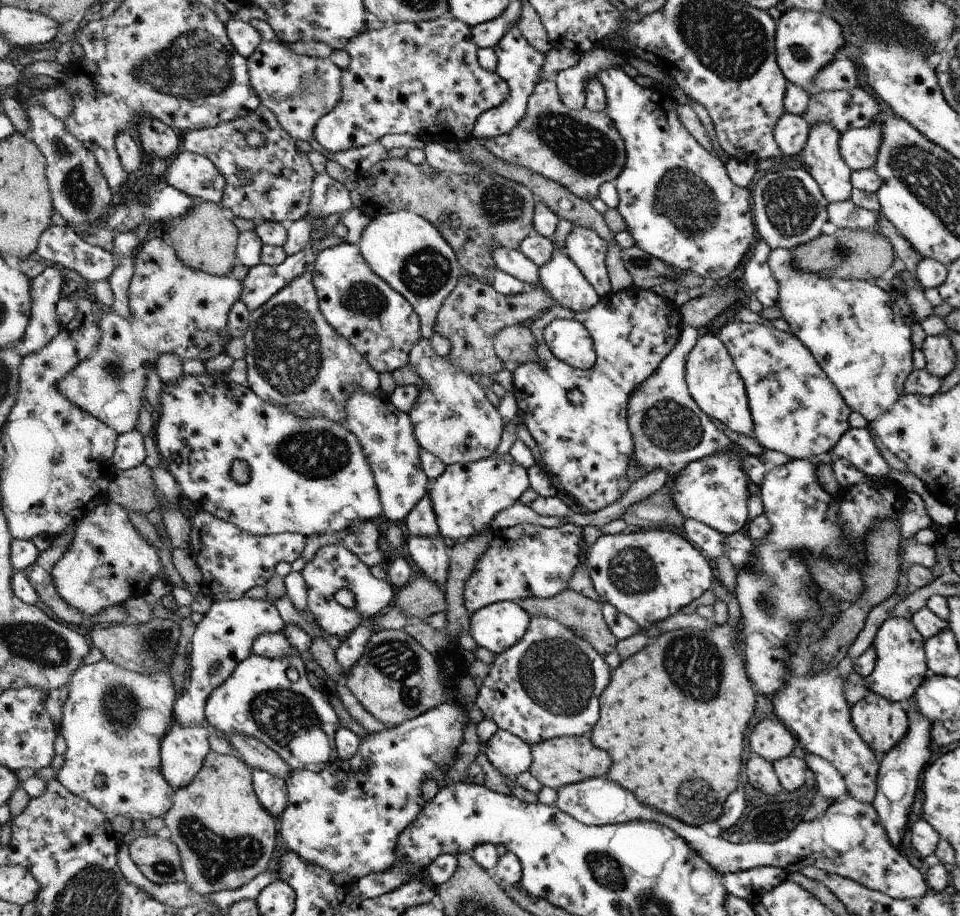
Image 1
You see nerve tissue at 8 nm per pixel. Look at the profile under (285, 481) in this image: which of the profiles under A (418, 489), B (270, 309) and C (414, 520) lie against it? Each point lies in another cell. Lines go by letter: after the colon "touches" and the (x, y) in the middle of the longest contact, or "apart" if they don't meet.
A: touches (360, 446)
B: touches (289, 408)
C: apart

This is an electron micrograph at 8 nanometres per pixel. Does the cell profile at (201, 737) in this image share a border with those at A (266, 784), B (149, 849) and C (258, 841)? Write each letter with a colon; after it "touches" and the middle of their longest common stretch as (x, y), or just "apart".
A: apart
B: apart
C: touches (197, 772)

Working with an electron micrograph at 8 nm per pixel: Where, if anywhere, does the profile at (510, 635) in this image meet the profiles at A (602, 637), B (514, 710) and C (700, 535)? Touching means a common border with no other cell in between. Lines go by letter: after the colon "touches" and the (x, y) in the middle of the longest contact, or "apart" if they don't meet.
A: touches (524, 609)
B: touches (518, 640)
C: apart

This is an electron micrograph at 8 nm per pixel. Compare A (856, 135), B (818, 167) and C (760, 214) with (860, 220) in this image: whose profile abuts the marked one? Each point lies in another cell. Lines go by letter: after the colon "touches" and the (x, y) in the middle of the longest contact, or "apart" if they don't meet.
A: apart
B: touches (839, 201)
C: touches (827, 211)

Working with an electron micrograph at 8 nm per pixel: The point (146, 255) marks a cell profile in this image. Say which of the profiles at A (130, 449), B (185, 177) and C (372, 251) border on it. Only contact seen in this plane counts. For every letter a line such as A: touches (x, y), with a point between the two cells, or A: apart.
A: touches (126, 432)
B: apart
C: apart

